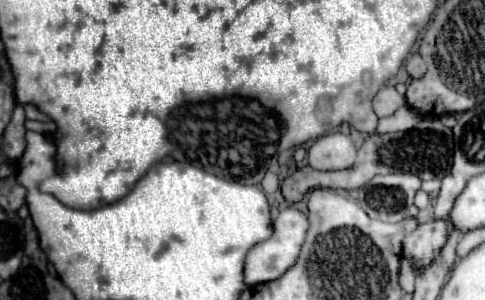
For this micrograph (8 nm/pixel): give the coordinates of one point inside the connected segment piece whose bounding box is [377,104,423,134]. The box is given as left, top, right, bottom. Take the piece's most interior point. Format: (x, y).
(405, 118)

